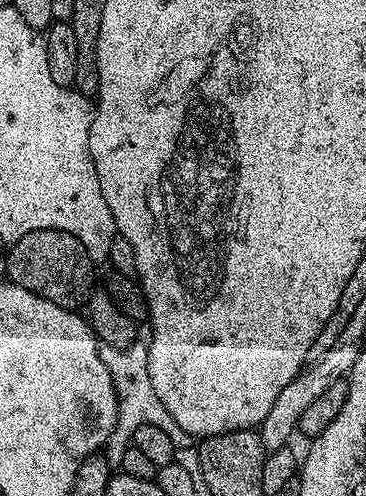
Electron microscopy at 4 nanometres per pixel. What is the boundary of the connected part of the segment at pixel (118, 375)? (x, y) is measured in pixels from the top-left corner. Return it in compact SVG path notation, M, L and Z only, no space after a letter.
M135 342L126 348L99 343L98 349L104 366L108 366L108 374L112 374L118 399L118 425L114 427L110 441L106 443L104 449L104 455L110 461L111 469L121 469L124 450L133 441L140 426L157 426L159 430L164 430L175 450L191 447L192 438L184 430L180 430L180 426L176 426L176 418L172 418L172 414L164 410L164 402L160 402L156 389L152 386L152 378L148 375L149 347L141 342Z

